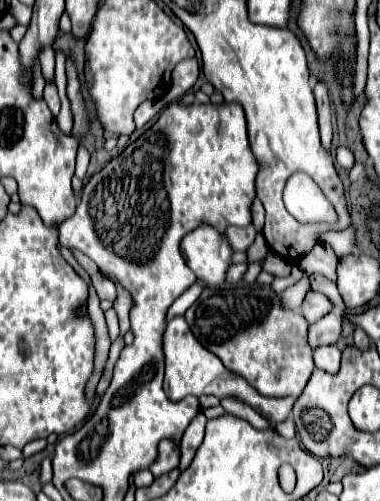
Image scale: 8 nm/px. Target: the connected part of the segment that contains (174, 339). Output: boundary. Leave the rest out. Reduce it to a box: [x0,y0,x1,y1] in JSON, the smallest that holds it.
[163,316,295,423]

